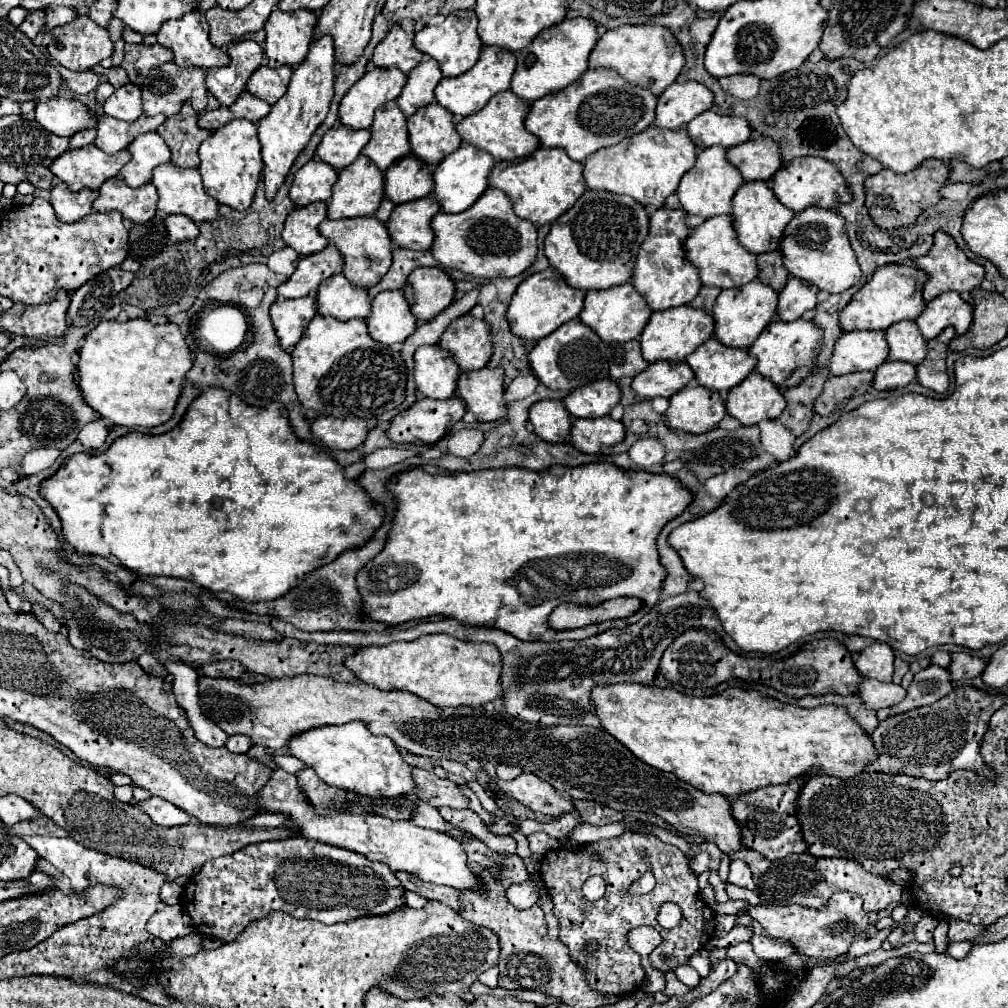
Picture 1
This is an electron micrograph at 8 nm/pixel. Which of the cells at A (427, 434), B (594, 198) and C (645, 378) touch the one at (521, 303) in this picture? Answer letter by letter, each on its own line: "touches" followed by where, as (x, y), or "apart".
A: apart
B: touches (566, 279)
C: apart

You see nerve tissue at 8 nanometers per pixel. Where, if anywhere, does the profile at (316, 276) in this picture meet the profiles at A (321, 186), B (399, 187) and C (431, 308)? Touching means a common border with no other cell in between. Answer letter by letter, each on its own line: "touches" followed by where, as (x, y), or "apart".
A: apart
B: apart
C: apart

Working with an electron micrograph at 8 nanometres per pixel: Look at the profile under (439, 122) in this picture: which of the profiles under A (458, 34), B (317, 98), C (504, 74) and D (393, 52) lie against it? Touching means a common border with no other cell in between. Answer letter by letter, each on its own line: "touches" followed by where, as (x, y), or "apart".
A: apart
B: apart
C: touches (446, 109)
D: apart

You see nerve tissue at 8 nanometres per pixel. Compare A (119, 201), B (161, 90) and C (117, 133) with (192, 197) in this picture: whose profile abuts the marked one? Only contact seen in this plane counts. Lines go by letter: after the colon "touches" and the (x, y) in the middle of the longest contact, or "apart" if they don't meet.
A: touches (157, 194)
B: apart
C: apart

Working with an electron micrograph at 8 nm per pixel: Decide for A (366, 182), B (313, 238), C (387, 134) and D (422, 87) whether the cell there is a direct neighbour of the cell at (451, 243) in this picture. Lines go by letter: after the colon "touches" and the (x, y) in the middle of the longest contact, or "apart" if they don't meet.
A: apart
B: apart
C: apart
D: apart

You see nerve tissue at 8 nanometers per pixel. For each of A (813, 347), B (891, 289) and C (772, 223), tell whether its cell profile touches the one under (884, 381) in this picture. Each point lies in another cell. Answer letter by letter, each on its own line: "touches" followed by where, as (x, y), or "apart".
A: apart
B: apart
C: apart

